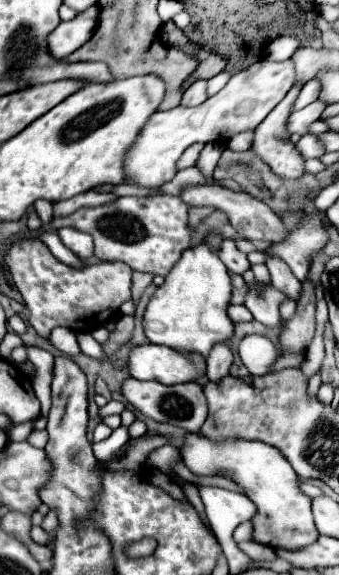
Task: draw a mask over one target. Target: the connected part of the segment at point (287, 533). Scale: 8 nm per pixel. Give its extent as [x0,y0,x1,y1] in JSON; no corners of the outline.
[180,433,320,553]

